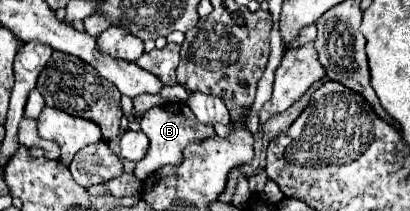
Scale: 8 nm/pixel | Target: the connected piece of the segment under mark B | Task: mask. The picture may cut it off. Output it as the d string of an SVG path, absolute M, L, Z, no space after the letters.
M171 102L165 106L155 106L151 110L147 110L141 118L141 130L147 134L149 138L149 150L145 154L143 160L137 162L135 166L135 176L145 180L149 174L161 170L163 166L179 166L183 164L183 150L187 148L187 144L191 142L203 142L207 138L215 138L215 130L209 126L201 126L197 124L197 118L193 116L193 112L189 112L187 104L181 102Z

